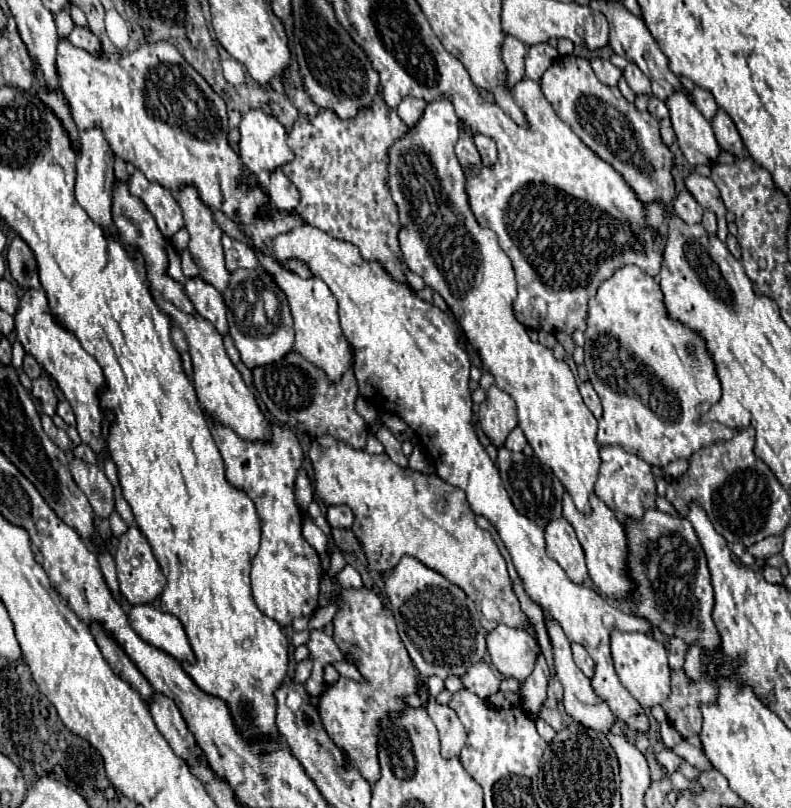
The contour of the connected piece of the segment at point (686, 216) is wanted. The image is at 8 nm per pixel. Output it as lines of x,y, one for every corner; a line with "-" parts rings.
679,188
677,190
677,198
673,202
673,208
675,208
677,216
683,218
689,224
699,222
701,220
701,214
703,214
703,208
697,204
697,200
685,188

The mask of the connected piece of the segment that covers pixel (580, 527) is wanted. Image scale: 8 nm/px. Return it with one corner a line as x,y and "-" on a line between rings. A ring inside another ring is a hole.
565,492
563,494
563,516
577,532
577,538
585,550
589,576
595,582
595,586
607,596
613,596
617,600
629,600
633,582
629,580
627,570
625,570
625,528
619,524
615,514
605,506
605,502
601,502
595,494
591,494
589,504
591,504
591,514
583,514
575,508
571,496

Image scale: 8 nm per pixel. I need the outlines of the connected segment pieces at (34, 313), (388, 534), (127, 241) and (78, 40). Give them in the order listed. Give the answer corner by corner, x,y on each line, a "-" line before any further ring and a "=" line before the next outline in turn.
33,290
33,298
29,292
21,298
19,310
15,314
15,330
17,340
23,344
25,352
35,356
37,362
55,378
61,392
65,394
67,402
71,404
75,418
77,418
77,430
85,444
93,448
93,452
103,458
105,456
105,440
103,440
103,408
99,404
99,394
105,390
105,376
97,360
83,350
79,340
73,332
65,330
57,318
49,312
49,302
43,290
=
333,436
315,438
311,442
309,458
315,470
315,490
319,500
323,504
347,504
353,510
355,514
353,532
361,544
365,540
365,556
371,570
389,572
393,570
393,566
397,566
401,556
405,554
415,556
417,560
425,562
425,566
445,574
445,578
461,586
465,594
473,598
479,612
481,612
481,602
487,598
495,602
501,614
497,622
503,622
507,626
525,624
525,614
519,608
519,600
513,592
507,574
507,564
497,544
493,542
491,534
475,524
475,514
469,508
465,492
461,488
447,484
437,474
425,474
425,472
415,472
411,468
401,468
387,454
367,454
365,450
355,450
349,444
335,440
=
115,180
113,182
113,204
111,204
113,222
117,228
117,236
123,244
123,248
133,256
139,252
145,260
147,270
147,282
151,288
151,296
155,304
161,308
163,314
171,318
171,324
181,328
185,332
185,338
189,342
189,354
193,360
195,370
195,392
201,402
201,408
207,416
217,418
217,422
225,422
225,426
233,426
241,438
265,438
265,418
255,402
253,392
245,386
239,370
229,360
225,348
223,348
223,336
217,332
217,328
197,314
191,300
187,298
183,284
173,280
167,274
169,258
167,258
167,238
161,234
155,218
147,210
147,206
137,198
129,194
129,184
=
75,26
75,28
71,30
71,34
67,36
67,40
69,40
73,46
83,48
83,50
87,50
87,52
93,54
93,56
99,56
99,54
101,54
101,42
99,42
99,38
97,38
89,28

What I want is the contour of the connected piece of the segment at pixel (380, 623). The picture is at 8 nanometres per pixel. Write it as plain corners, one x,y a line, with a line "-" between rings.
367,588
343,590
341,598
343,598
343,606
333,620
333,626
335,626
333,638
337,638
337,642
341,642
341,648
347,654
353,654
353,658
357,658
357,662
359,662
357,668
367,682
357,684
353,680
339,678
339,682
335,682
327,690
323,690
319,714
321,714
321,722
327,730
327,734
331,736
331,740
339,748
345,750
345,754
355,764
355,768
361,772
361,776
369,784
375,784
377,778
381,776
379,774
379,762
377,762
377,722
385,714
401,714
401,710
405,708
405,704
401,702
401,694
415,694
417,692
417,668
413,666
413,662
411,662
411,658
409,658
401,638
399,638
393,612
383,606
383,602
379,600
379,596
375,592
371,592

